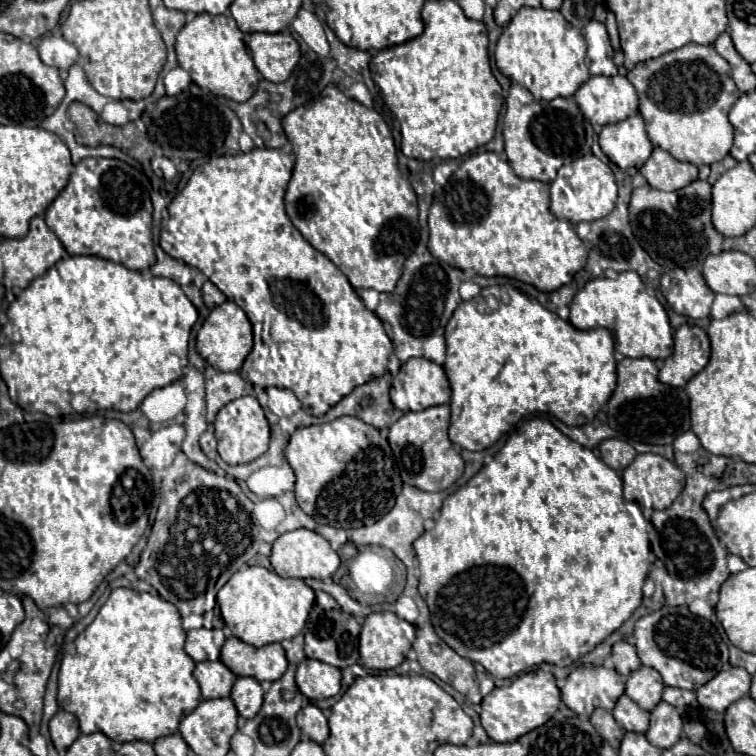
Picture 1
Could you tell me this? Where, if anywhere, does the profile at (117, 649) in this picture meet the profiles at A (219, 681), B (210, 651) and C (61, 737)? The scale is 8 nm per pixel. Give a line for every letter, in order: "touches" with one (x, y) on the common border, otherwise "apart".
A: touches (196, 680)
B: touches (185, 649)
C: touches (74, 715)

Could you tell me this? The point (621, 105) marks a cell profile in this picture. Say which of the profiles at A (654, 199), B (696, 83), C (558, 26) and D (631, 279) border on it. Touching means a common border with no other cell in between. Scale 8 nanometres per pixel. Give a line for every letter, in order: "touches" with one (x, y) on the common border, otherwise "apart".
A: apart
B: touches (635, 92)
C: touches (580, 86)
D: apart

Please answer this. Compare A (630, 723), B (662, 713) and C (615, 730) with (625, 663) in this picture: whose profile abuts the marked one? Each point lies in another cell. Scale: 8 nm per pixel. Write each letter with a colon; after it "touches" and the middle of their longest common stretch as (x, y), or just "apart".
A: apart
B: apart
C: apart

